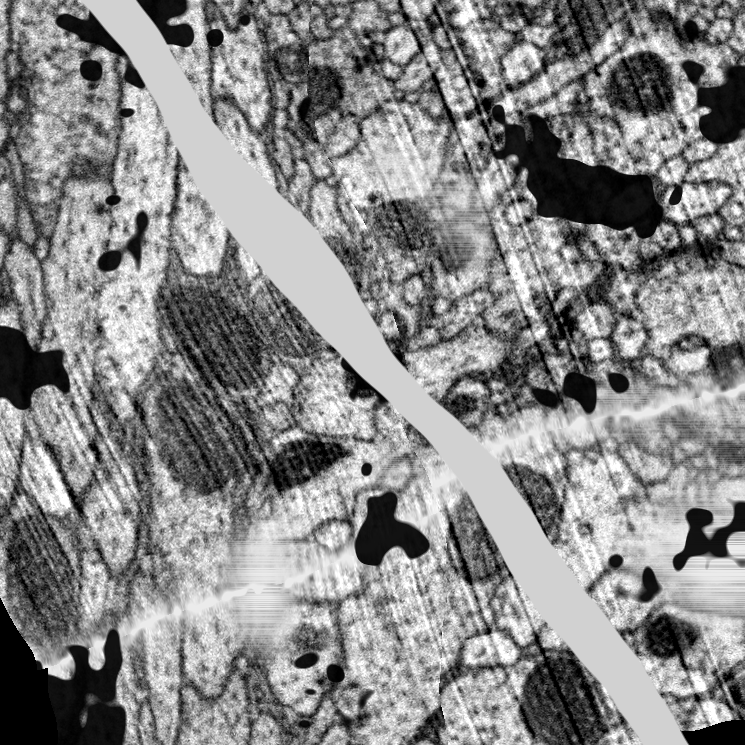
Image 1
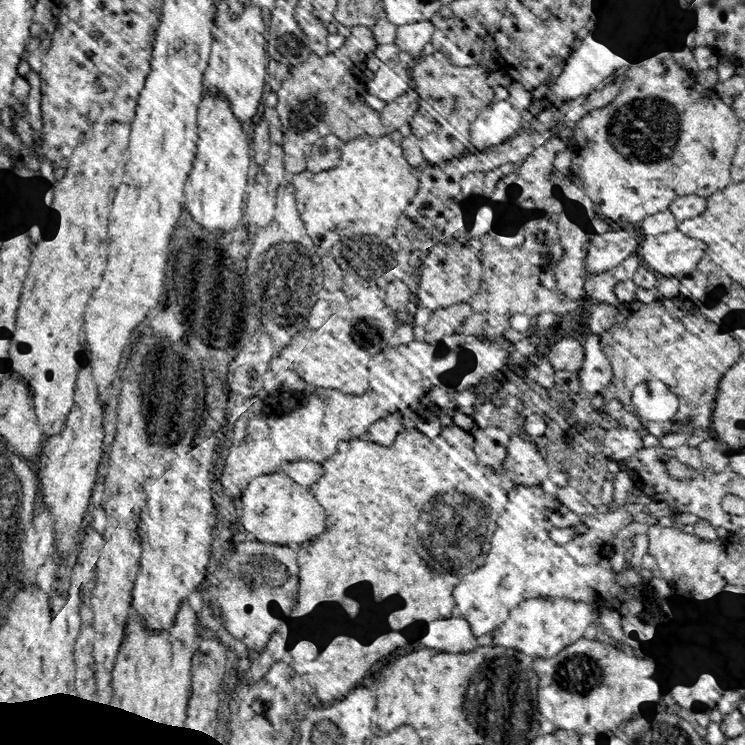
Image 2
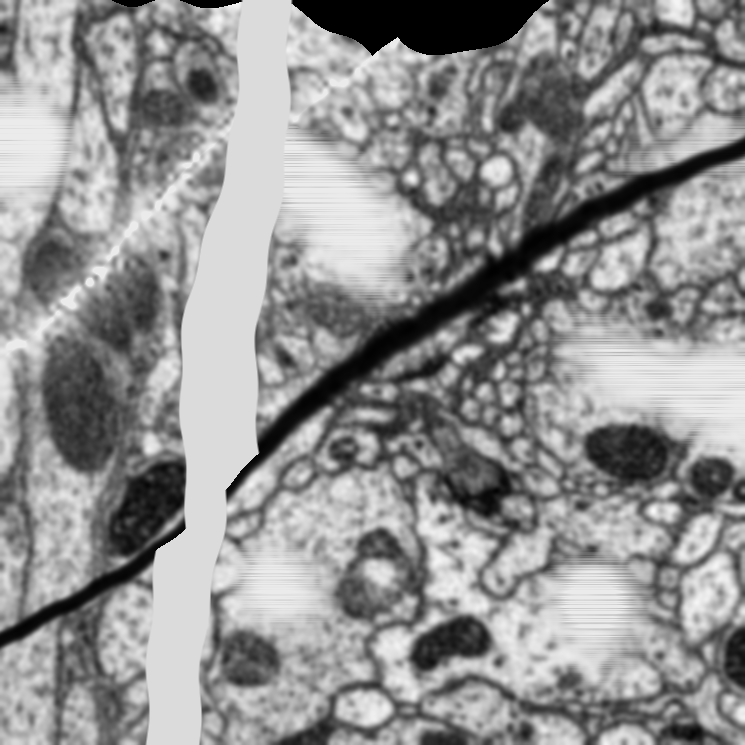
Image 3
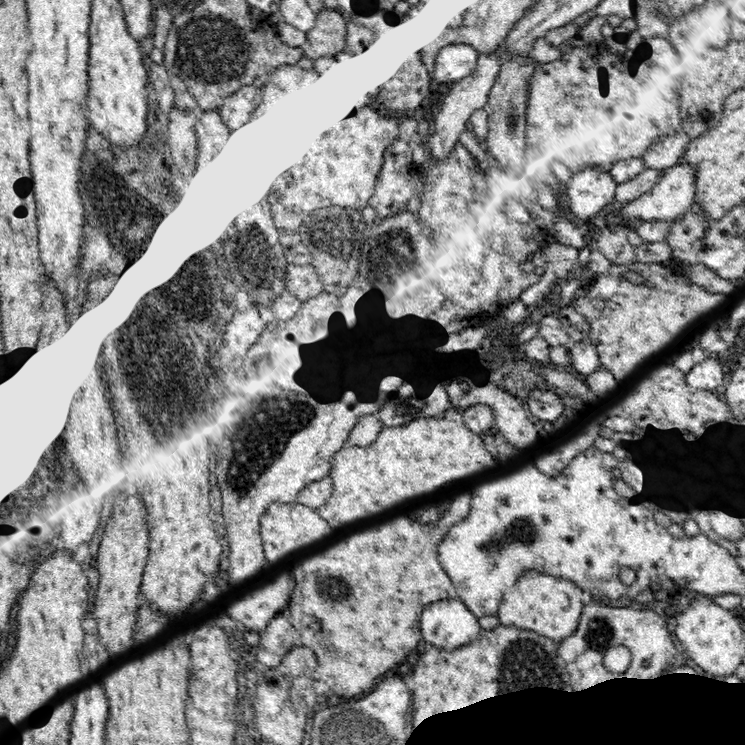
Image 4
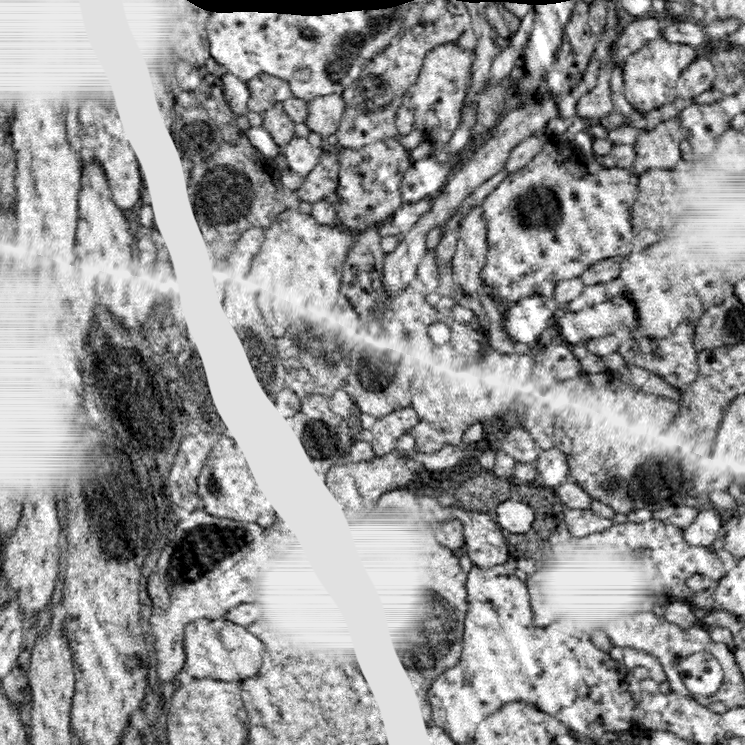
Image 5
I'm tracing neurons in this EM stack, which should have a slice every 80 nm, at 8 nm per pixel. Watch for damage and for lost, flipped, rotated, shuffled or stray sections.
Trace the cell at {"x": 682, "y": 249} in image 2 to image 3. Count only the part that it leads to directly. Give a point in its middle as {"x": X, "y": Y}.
{"x": 618, "y": 264}

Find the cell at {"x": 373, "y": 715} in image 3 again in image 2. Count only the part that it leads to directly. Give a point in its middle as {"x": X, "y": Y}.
{"x": 455, "y": 636}

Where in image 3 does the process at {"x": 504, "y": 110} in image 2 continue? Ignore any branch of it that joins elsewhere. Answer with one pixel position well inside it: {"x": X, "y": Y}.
{"x": 500, "y": 170}

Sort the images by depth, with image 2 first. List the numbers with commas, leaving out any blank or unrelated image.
2, 1, 5, 4, 3

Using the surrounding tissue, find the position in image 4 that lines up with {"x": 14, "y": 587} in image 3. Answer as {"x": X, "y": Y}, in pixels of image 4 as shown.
{"x": 135, "y": 551}

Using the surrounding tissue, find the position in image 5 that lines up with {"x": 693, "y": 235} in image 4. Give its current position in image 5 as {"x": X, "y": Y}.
{"x": 644, "y": 342}

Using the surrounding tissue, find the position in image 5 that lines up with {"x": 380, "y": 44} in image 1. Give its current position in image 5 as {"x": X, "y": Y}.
{"x": 282, "y": 157}

